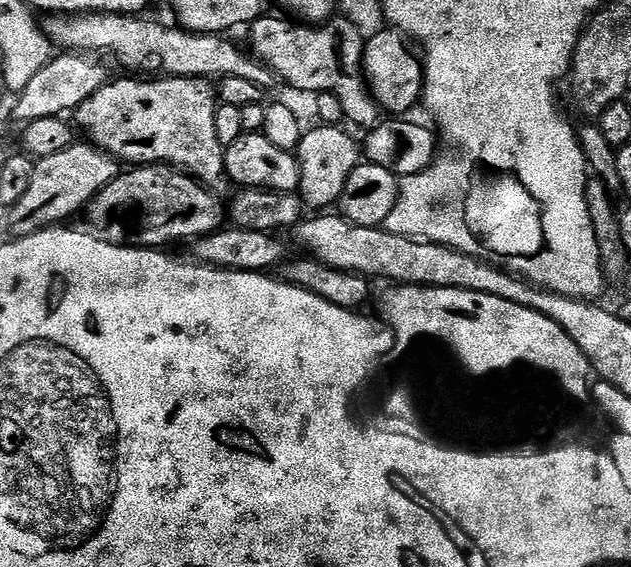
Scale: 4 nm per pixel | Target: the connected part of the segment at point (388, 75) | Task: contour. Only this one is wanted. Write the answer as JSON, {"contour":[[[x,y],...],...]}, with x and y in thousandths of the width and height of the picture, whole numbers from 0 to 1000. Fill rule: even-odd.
{"contour":[[[624,49],[601,53],[580,69],[575,85],[575,134],[582,139],[582,160],[599,183],[602,196],[620,205],[645,205],[656,187],[666,185],[670,171],[670,104],[662,93],[651,90],[653,76]]]}

